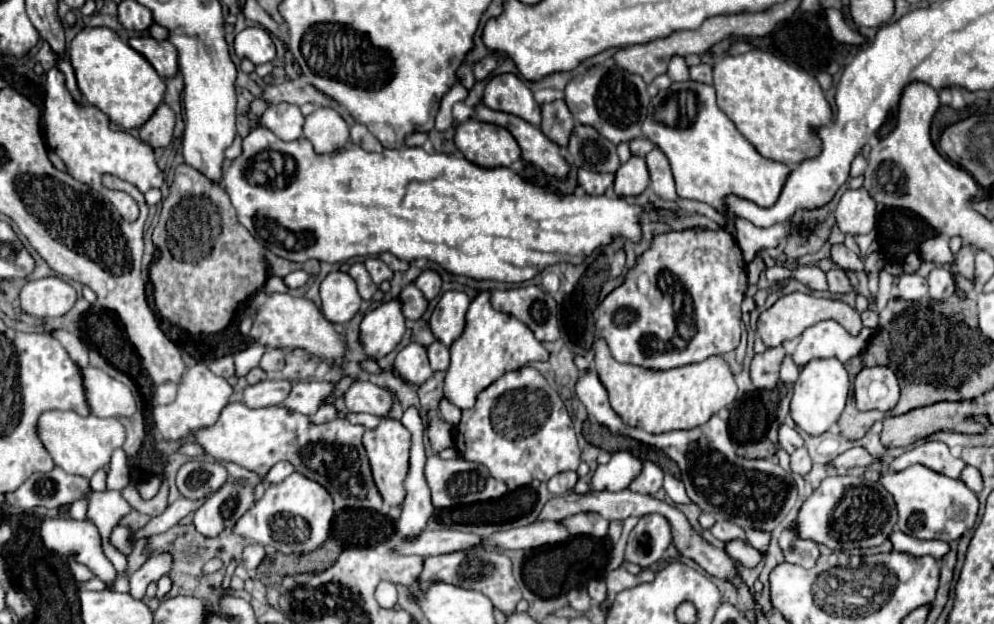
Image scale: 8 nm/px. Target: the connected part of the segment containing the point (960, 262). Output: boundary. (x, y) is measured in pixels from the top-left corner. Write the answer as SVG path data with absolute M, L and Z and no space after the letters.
M964 243L962 249L956 253L956 263L952 265L952 271L960 271L964 277L974 277L974 249Z

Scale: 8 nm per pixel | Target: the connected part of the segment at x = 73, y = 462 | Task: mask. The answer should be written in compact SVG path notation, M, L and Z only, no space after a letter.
M60 409L44 411L38 419L36 433L42 445L46 447L46 451L50 453L54 465L62 467L66 473L82 475L86 479L90 479L96 469L104 467L110 461L112 451L122 447L126 439L124 427L116 417L108 417L108 419L102 419L96 415L82 417L74 411L60 411Z

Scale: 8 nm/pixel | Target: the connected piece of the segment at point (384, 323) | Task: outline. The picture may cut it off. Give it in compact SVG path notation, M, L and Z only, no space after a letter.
M394 297L388 303L382 303L372 313L366 313L360 333L362 343L366 347L366 353L372 359L378 359L386 353L390 353L404 335L404 315L402 315L402 303L398 303L398 297Z

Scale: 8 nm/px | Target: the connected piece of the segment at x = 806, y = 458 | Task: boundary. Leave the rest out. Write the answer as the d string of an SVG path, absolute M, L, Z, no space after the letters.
M800 447L800 449L796 449L796 451L790 455L790 469L792 469L792 473L802 475L802 477L810 473L812 461L810 461L810 455L808 455L806 447Z

